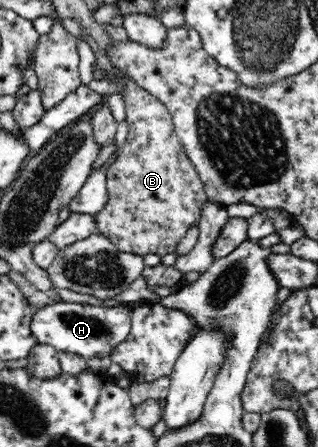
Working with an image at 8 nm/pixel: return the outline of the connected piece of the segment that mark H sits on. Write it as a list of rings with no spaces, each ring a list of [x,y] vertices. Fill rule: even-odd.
[[[53,301],[46,306],[35,309],[32,319],[30,321],[30,332],[40,344],[48,344],[53,346],[57,351],[75,352],[84,358],[84,360],[90,360],[94,356],[106,356],[110,355],[112,348],[120,342],[126,340],[126,336],[131,330],[131,315],[132,307],[128,305],[112,306],[112,308],[106,308],[106,306],[84,306],[84,304],[74,304],[74,302]]]

